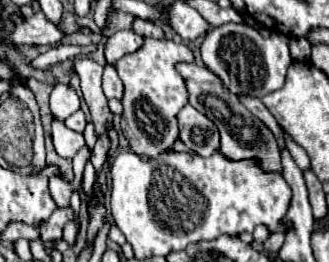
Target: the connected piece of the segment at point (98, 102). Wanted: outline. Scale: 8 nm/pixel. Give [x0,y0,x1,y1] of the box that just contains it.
[73,58,113,134]

